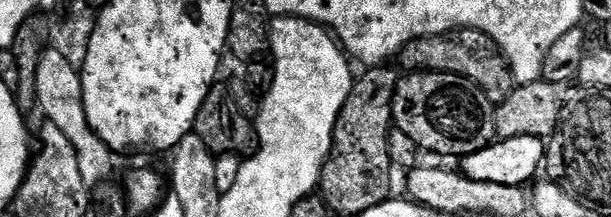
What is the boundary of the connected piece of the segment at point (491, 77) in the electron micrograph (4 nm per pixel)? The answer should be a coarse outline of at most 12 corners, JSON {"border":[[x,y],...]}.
{"border":[[477,29],[419,37],[398,54],[408,73],[449,73],[500,105],[512,66]]}

